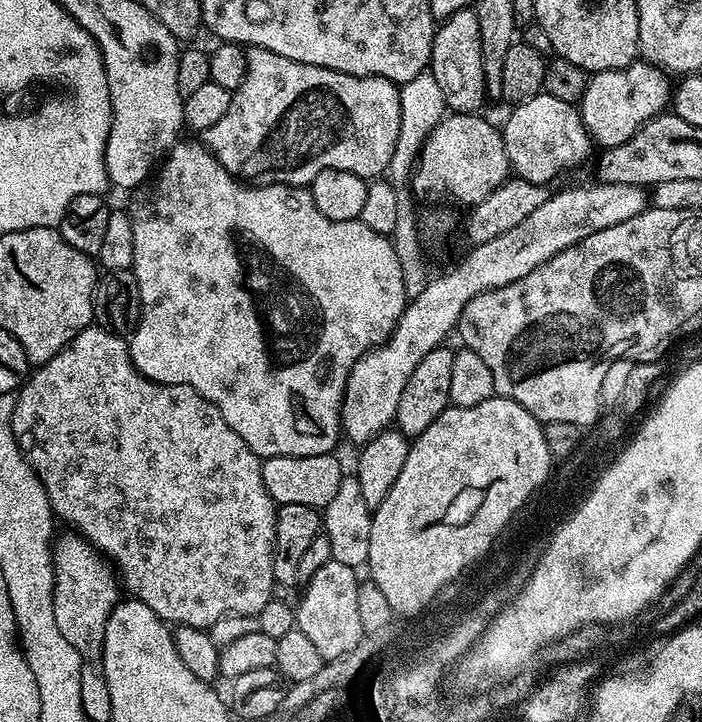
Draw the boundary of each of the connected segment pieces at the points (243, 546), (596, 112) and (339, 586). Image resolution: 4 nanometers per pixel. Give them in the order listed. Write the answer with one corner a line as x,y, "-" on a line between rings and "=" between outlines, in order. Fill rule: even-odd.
89,326
83,328
72,341
70,341
61,352
54,354
54,358
50,358
46,363
39,365
29,375
28,379
20,385
15,393
16,405
14,406
14,414
12,415
12,432
16,436
17,442
20,444
20,451
24,453
28,459
28,465
36,472
36,477
42,482
42,486
46,490
46,494
50,498
50,506
53,513
57,517
60,516
68,524
73,524
75,531
83,536
101,556
107,558
114,565
115,571
118,573
118,579
122,585
123,591
127,593
133,600
140,600
146,606
150,606
150,610
154,610
154,614
158,614
169,625
194,626
195,628
203,628
205,630
211,628
214,622
218,622
218,618
223,616
255,616
262,610
262,606
266,606
266,602
274,599
272,588
277,587
274,578
274,562
272,555
274,554
274,538
276,537
276,509
278,505
272,501
270,494
266,490
266,482
262,482
262,460
254,454
254,450
250,450
250,446
246,446
246,442
242,442
242,438
238,438
238,434
234,434
234,430
230,430
230,426
226,426
226,418
222,418
222,414
212,405
206,398
202,398
202,394
198,394
198,390
191,388
189,384
159,384
150,378
146,378
135,366
132,361
132,355
128,352
128,340
123,336
116,335
115,332
108,332
99,326
=
637,62
629,68
615,68
605,72
591,73
584,91
584,97
581,98
578,105
580,117
589,136
601,149
622,146
622,142
626,142
626,138
630,138
635,134
647,120
652,120
654,117
661,115
669,107
670,83
668,84
668,80
669,77
662,69
647,62
=
337,560
326,562
326,566
321,566
303,585
300,605
295,605
296,627
310,638
324,661
346,654
346,650
350,650
365,635
358,619
358,586
362,580
356,576
359,575
355,568
342,566
342,562

